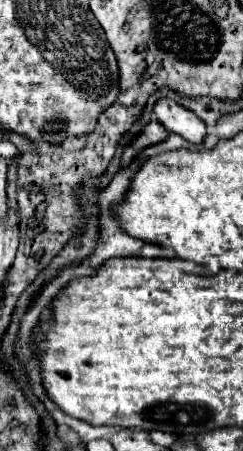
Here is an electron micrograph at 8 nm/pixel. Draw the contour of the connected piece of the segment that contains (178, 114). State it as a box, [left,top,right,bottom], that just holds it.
[155,98,207,144]

